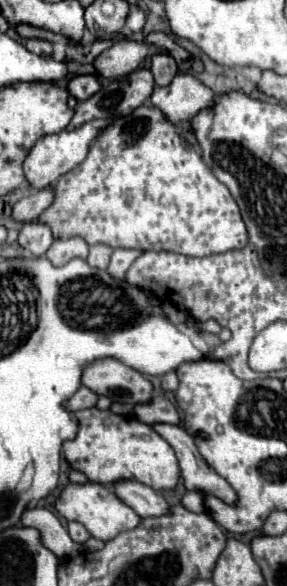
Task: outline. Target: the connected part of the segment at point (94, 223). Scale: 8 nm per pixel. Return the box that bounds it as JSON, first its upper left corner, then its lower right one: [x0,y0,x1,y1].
[38,106,248,258]

